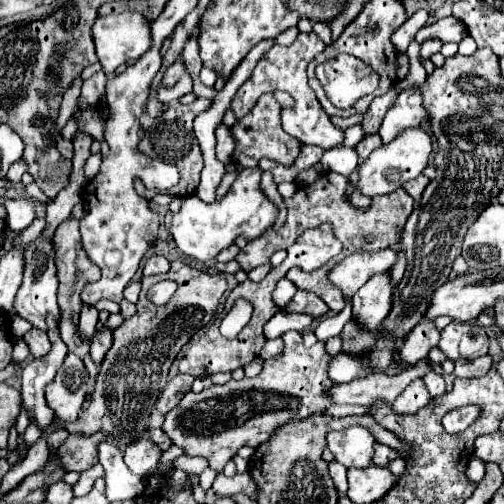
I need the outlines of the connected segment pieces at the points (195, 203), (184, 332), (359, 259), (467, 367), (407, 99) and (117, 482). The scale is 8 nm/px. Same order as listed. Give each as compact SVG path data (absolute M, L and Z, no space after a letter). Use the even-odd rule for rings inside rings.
M258 168L240 170L224 200L214 204L206 204L198 196L184 198L180 210L172 218L172 228L170 228L178 250L190 258L208 262L214 260L222 248L234 244L238 236L254 240L260 234L264 234L276 220L276 206L268 202L266 196L260 192L260 176L262 172Z
M172 260L170 270L166 274L142 278L142 292L136 304L138 308L136 314L126 318L112 332L114 342L98 368L96 384L94 390L90 392L90 402L86 410L74 422L66 422L64 428L70 434L84 434L84 436L102 432L110 440L120 440L126 436L134 440L146 434L150 430L148 428L150 412L158 400L158 394L166 386L168 368L172 366L180 348L194 336L194 332L198 332L214 318L218 302L224 292L226 292L224 276L200 272L196 268L190 268L182 260ZM162 276L174 280L178 284L178 290L166 306L154 306L148 300L148 290Z
M392 250L350 254L330 270L328 278L334 286L338 286L346 296L352 298L368 282L370 276L392 270L394 262L396 262L396 252Z
M486 354L482 358L476 358L474 362L466 362L466 360L458 360L456 368L454 368L454 376L456 378L478 378L482 374L486 374L492 366L492 358Z
M412 86L404 90L382 120L382 126L380 126L382 144L390 144L406 128L420 126L424 116L426 116L426 110L422 106L422 96L418 88Z
M100 442L98 444L98 458L104 466L104 480L106 480L106 498L110 502L130 500L138 496L146 488L146 478L132 474L122 460L122 452L114 442Z

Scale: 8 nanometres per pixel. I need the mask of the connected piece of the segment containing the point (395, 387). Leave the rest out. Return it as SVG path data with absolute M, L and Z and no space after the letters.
M428 360L418 362L412 370L406 370L400 376L384 376L384 374L368 374L366 378L356 378L354 382L334 384L330 388L330 400L334 404L364 404L372 406L376 400L384 400L392 404L396 396L416 378L422 378L430 372Z

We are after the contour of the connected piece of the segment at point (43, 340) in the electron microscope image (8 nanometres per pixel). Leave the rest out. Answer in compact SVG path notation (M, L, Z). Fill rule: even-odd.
M38 328L28 330L28 332L22 336L22 340L28 344L30 354L32 354L34 358L42 358L42 356L46 356L46 352L50 350L50 340L48 340L48 336L46 336L42 330L38 330Z

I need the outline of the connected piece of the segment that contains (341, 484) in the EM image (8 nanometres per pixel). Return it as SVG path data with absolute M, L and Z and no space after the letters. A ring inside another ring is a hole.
M328 462L328 472L330 472L330 478L332 478L332 482L334 482L334 486L336 486L338 494L340 494L340 496L344 496L344 494L346 494L346 490L348 490L348 482L346 482L346 468L344 468L342 464L338 464L338 462Z

